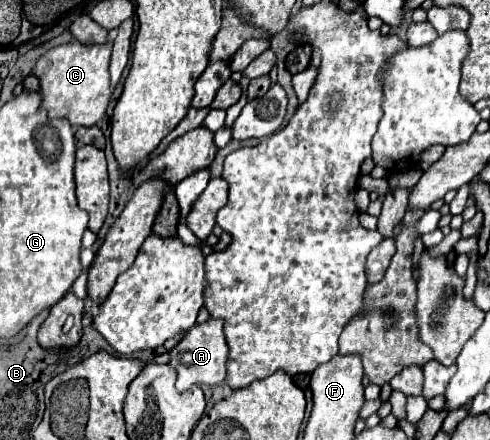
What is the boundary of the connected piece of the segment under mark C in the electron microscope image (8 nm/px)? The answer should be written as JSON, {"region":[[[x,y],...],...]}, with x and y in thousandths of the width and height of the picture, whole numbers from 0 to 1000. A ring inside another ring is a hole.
{"region":[[[157,91],[141,100],[124,100],[104,109],[88,123],[71,155],[63,159],[67,173],[80,177],[84,195],[84,245],[96,250],[100,268],[133,268],[145,286],[194,286],[210,264],[227,227],[227,195],[222,195],[222,127],[227,100],[206,105],[173,105]]]}

